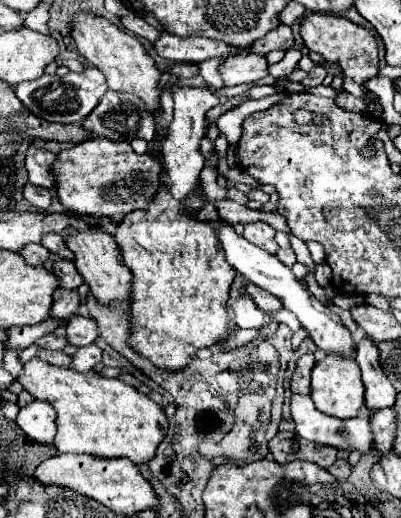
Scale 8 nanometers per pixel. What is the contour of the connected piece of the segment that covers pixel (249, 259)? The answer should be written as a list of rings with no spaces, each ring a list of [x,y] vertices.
[[[223,226],[219,230],[219,240],[221,240],[221,246],[227,254],[227,260],[229,264],[239,272],[243,274],[249,282],[253,282],[255,286],[267,290],[269,294],[277,296],[283,304],[285,310],[293,312],[301,326],[309,332],[309,336],[315,340],[315,344],[327,354],[331,352],[339,352],[339,354],[353,354],[355,350],[355,344],[353,344],[353,338],[351,338],[351,332],[343,326],[341,318],[337,314],[333,314],[325,304],[321,304],[307,288],[307,284],[303,280],[297,280],[291,272],[291,268],[287,268],[283,262],[277,260],[275,254],[269,254],[257,246],[251,246],[251,242],[247,242],[243,236],[239,236],[231,226]]]

